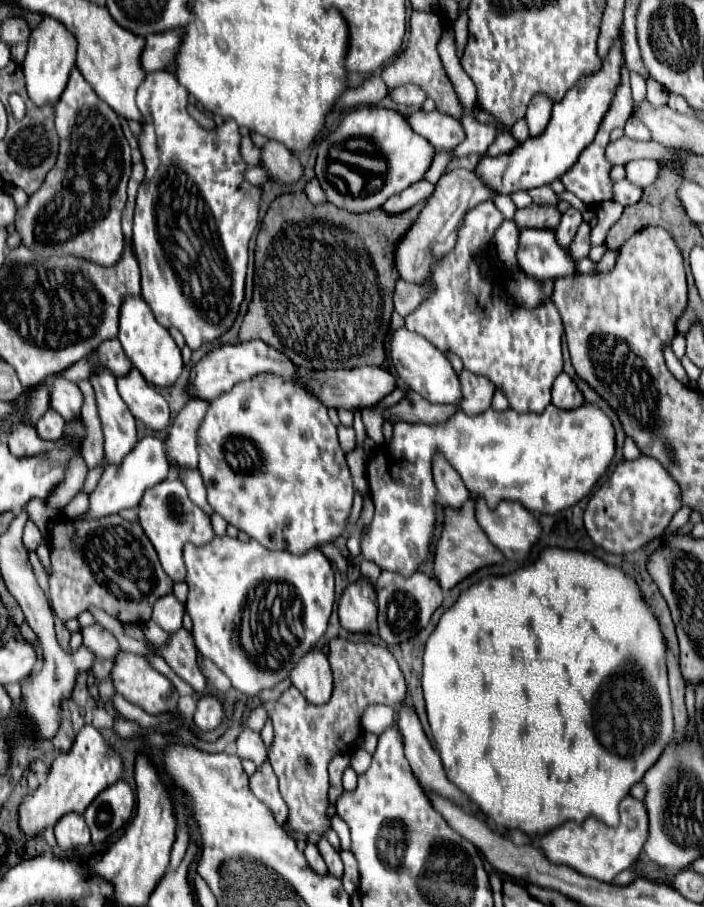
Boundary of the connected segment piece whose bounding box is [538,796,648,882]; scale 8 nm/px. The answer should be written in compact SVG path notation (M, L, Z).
M626 796L620 802L620 826L608 828L602 826L596 818L586 818L586 822L564 822L562 826L554 828L550 834L544 834L538 838L540 850L546 852L546 856L552 862L558 862L558 866L570 866L578 874L582 872L588 878L596 878L602 882L610 882L616 874L630 868L648 838L648 816L642 800L634 800Z

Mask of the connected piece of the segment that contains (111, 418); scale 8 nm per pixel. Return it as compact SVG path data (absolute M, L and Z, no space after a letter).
M98 370L90 378L98 400L98 416L104 432L104 454L108 464L120 466L122 458L136 446L136 420L116 390L116 378L110 370Z

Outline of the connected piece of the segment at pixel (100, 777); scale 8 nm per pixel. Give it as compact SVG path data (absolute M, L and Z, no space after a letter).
M84 726L76 736L76 742L68 754L54 760L48 780L30 792L20 804L20 828L26 836L36 836L44 832L46 826L54 826L62 814L78 812L82 814L86 806L106 788L122 778L122 756L102 738L94 726Z

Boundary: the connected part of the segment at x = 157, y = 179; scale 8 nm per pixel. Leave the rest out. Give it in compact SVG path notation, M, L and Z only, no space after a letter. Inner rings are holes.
M158 70L154 74L146 74L144 82L138 86L138 94L136 94L136 104L138 110L142 112L142 132L138 136L138 144L140 144L140 152L144 158L144 166L146 166L146 174L142 180L142 186L138 188L136 194L136 210L134 210L134 230L132 230L132 246L134 246L134 254L136 260L140 264L140 272L142 272L142 298L146 300L146 304L152 308L154 318L164 326L164 328L178 328L186 340L186 344L192 350L198 350L202 344L212 342L214 338L218 338L220 334L224 334L236 314L238 314L238 306L244 300L244 280L246 280L246 264L248 264L248 242L252 232L258 226L258 212L260 212L260 202L262 202L262 188L260 186L252 186L246 178L244 178L244 170L248 168L246 162L240 156L240 132L238 132L238 124L234 120L226 120L222 128L216 130L206 130L202 128L186 110L188 106L188 90L182 88L176 80L176 76L172 72L166 70Z

